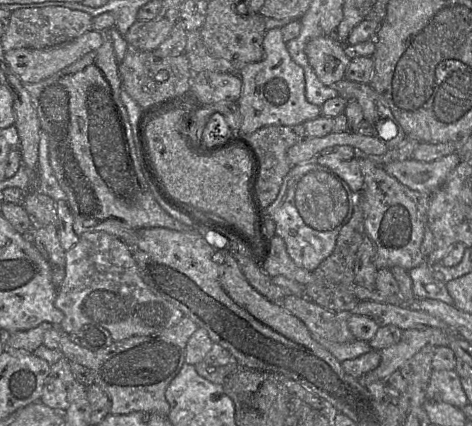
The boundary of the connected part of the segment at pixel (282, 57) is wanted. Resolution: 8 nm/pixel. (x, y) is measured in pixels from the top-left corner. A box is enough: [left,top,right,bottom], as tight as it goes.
[237,28,321,134]

